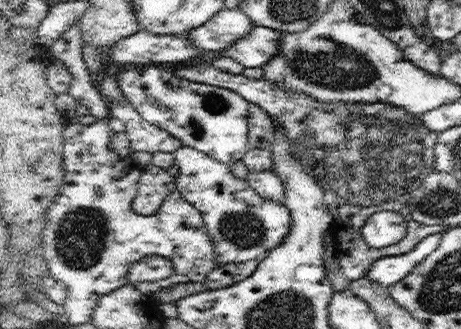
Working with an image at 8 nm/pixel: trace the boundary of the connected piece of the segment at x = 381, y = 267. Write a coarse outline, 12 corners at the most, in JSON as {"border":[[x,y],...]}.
{"border":[[442,234],[420,241],[412,252],[372,263],[367,279],[388,289],[435,252]]}

